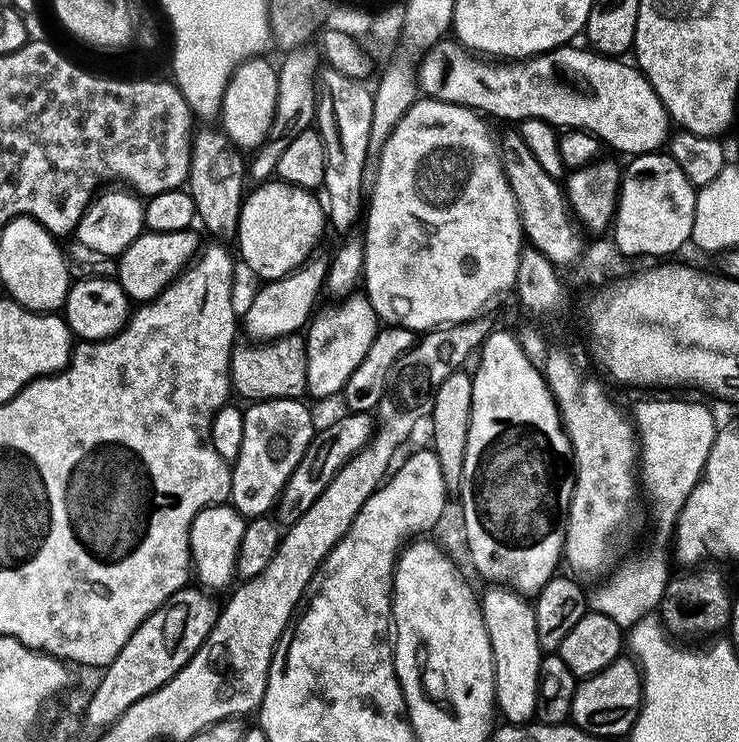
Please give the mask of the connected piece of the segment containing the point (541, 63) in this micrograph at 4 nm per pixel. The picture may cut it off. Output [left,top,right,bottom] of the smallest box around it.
[418,38,674,158]

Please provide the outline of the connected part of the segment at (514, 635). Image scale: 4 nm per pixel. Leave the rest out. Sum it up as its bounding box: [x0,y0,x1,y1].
[482,586,546,724]

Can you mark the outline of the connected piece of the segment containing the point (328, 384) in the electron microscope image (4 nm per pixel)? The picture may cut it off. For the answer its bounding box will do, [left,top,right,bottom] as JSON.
[306,294,382,400]

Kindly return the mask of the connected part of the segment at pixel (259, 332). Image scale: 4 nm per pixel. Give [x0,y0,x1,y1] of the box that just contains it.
[242,253,331,342]

